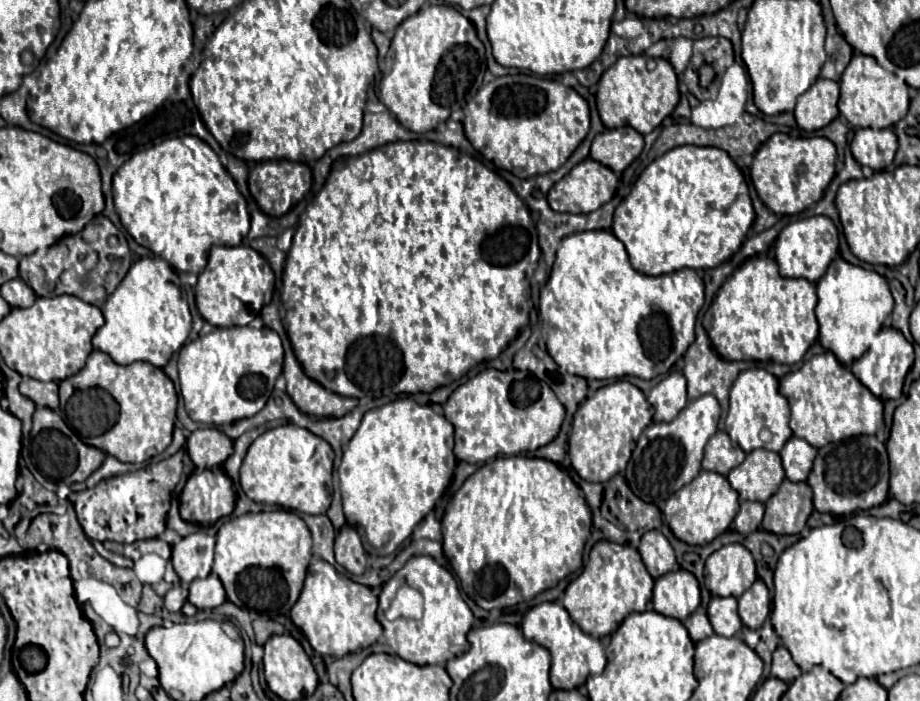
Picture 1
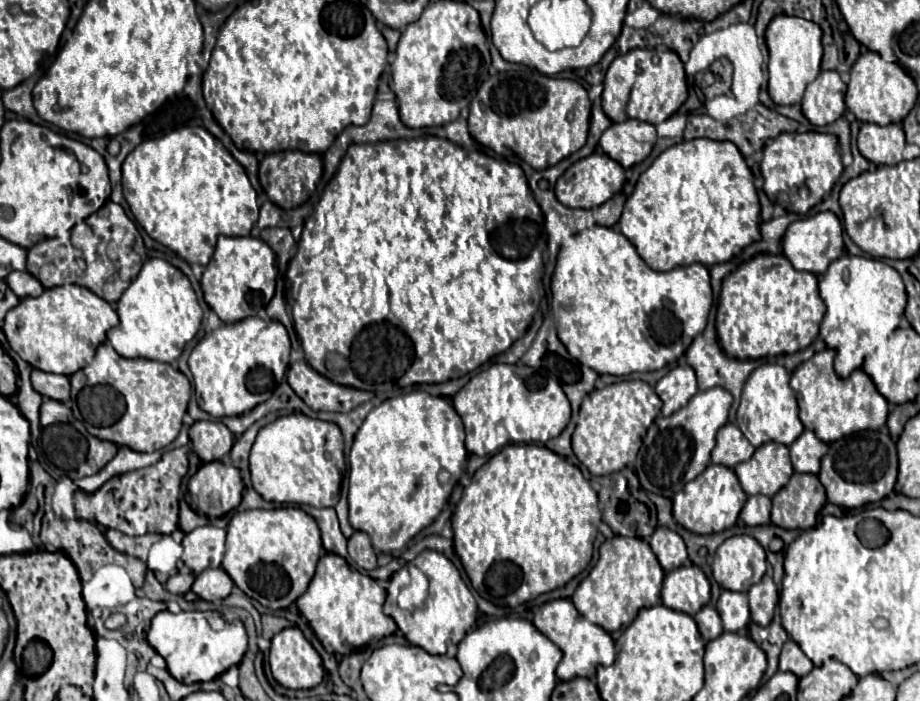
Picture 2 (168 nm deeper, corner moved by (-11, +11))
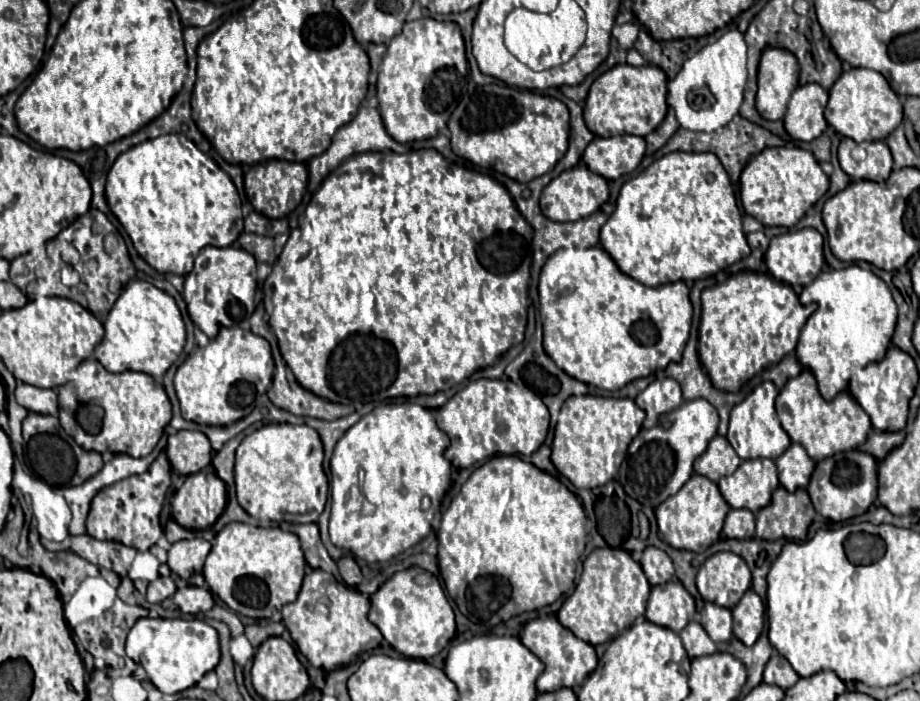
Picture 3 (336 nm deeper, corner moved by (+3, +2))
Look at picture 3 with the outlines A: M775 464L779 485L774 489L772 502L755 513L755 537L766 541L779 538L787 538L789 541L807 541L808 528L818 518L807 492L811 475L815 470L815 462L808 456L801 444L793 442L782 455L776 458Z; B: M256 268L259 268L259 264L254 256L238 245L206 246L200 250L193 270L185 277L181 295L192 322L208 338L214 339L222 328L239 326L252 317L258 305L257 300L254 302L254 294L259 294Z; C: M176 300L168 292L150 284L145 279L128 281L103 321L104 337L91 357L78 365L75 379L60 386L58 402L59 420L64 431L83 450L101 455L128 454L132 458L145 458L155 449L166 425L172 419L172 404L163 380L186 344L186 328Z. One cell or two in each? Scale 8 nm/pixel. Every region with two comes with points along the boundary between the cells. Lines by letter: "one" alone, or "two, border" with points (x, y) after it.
A: two, border (779, 485), (790, 491), (798, 487), (806, 489)
B: one
C: two, border (92, 356), (109, 371), (119, 372), (126, 369), (143, 371), (153, 375), (162, 382)

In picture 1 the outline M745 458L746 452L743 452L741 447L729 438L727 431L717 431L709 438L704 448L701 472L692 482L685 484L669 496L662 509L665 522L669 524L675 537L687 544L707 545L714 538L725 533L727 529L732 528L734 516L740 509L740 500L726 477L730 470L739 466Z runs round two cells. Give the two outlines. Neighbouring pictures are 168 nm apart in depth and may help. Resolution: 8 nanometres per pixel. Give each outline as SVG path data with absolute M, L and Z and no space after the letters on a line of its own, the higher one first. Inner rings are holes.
M717 431L705 445L702 469L727 477L730 470L739 466L745 458L746 452L729 438L727 431Z
M702 469L698 476L689 484L682 486L673 495L669 496L662 509L665 522L673 530L675 537L687 544L711 543L714 538L732 528L734 516L740 509L740 500L737 492L731 488L726 476Z

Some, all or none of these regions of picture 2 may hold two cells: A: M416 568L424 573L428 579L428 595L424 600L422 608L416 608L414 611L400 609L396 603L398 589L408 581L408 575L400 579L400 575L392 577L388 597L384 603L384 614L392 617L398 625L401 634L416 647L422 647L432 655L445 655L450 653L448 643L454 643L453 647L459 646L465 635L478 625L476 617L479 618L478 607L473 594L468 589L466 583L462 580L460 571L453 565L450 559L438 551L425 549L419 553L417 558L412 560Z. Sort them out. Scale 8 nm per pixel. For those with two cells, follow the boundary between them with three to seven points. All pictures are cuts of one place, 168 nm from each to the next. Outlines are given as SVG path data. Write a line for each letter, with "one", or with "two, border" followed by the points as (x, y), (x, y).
A: one

